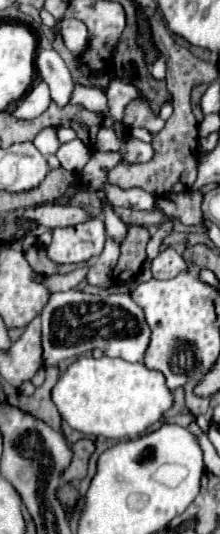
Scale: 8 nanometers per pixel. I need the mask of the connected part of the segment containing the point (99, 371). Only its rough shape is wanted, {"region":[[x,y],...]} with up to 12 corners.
{"region":[[82,356],[52,400],[86,436],[142,436],[174,404],[142,362]]}

